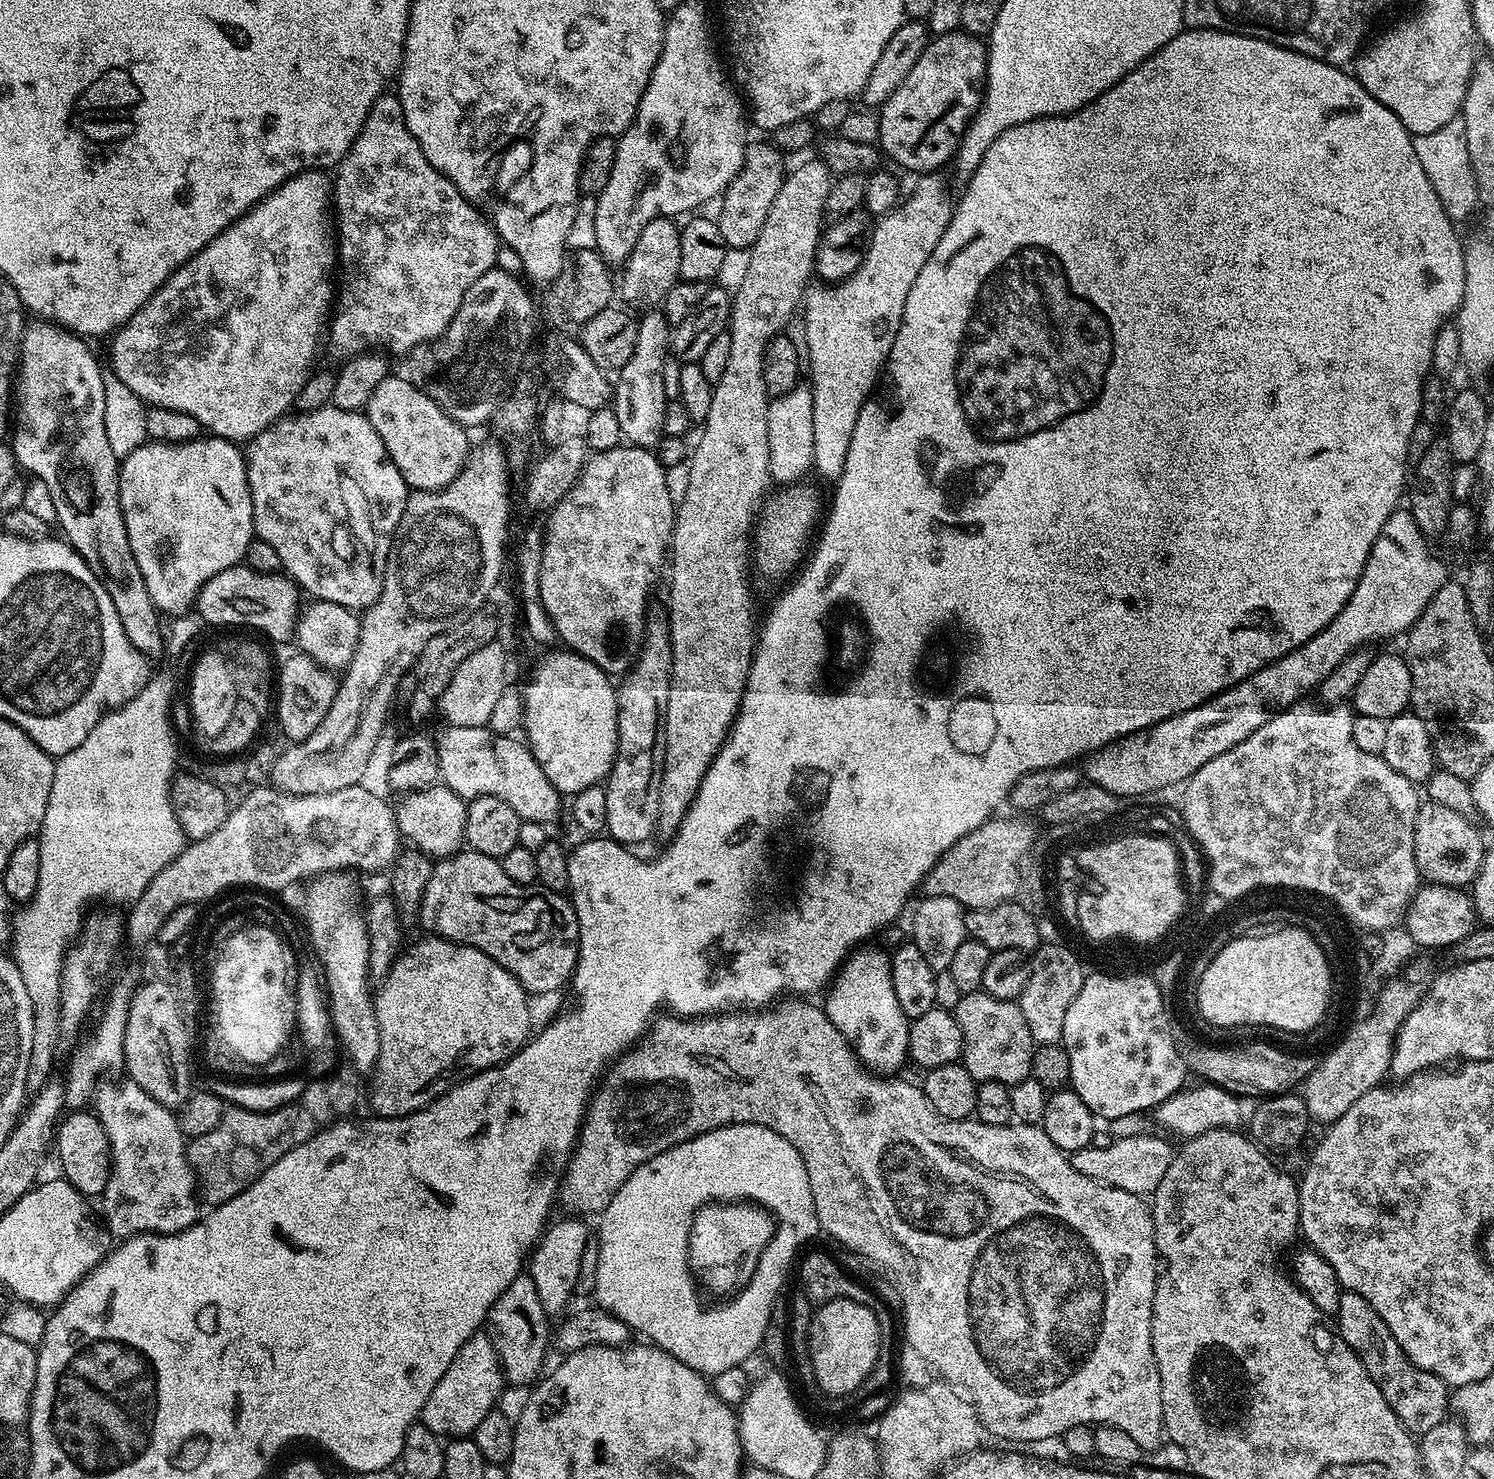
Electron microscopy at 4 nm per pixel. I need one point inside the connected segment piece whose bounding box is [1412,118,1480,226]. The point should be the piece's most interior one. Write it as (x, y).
(1444, 155)

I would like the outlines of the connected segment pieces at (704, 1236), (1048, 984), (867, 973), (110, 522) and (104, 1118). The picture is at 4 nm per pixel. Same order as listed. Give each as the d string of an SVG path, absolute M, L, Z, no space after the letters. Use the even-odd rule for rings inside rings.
M717 1202L705 1204L700 1208L694 1214L690 1226L688 1266L692 1270L693 1277L702 1274L702 1278L706 1278L706 1283L703 1284L705 1289L714 1286L715 1294L717 1290L725 1288L722 1290L722 1298L730 1294L732 1282L734 1282L734 1294L744 1288L756 1269L752 1265L752 1204Z
M1049 942L1041 943L1030 963L1032 973L1026 982L1026 990L1022 990L1018 1001L1022 1014L1026 1014L1026 1026L1030 1026L1030 1034L1037 1045L1060 1044L1066 1010L1070 1010L1070 1002L1074 1002L1074 998L1078 998L1078 990L1082 990L1086 969L1080 965L1081 957L1064 949L1054 948Z
M860 946L840 965L831 984L826 989L822 1000L824 1012L838 1026L838 1030L852 1045L856 1057L865 1068L877 1074L896 1074L900 1067L909 1063L908 1054L908 1025L910 1023L906 1014L902 1014L902 1006L898 1006L898 998L894 995L894 978L892 977L892 961L889 953L880 948Z
M37 319L29 323L24 330L24 337L20 339L20 355L18 357L18 375L14 380L14 431L10 436L10 447L16 456L16 463L21 469L29 472L29 477L40 480L50 490L50 498L54 498L54 510L56 511L56 524L61 528L63 539L71 544L72 549L78 553L94 570L94 574L102 582L102 586L110 594L110 602L114 602L114 610L118 610L118 622L122 622L122 630L126 630L126 638L143 656L155 658L164 652L164 639L160 629L161 613L156 611L154 602L150 598L150 590L142 578L142 570L138 570L138 562L134 562L134 554L130 550L130 538L126 538L126 522L122 514L120 505L120 465L121 461L116 458L110 450L109 439L106 438L105 427L105 391L102 384L103 367L101 362L96 361L96 356L87 348L85 341L77 336L75 332L70 332L66 328L60 327L46 320Z
M127 1078L101 1083L94 1111L106 1130L112 1155L110 1182L106 1182L102 1197L102 1220L109 1233L116 1238L144 1232L165 1236L195 1224L202 1215L201 1209L196 1209L198 1181L188 1161L188 1145L177 1113L162 1102L154 1102L142 1086Z

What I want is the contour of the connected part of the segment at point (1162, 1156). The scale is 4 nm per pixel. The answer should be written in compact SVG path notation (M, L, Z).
M1143 1134L1136 1137L1113 1138L1110 1146L1092 1145L1071 1153L1070 1159L1078 1174L1086 1174L1086 1178L1096 1180L1099 1184L1109 1184L1118 1190L1126 1190L1130 1194L1144 1198L1156 1191L1158 1182L1166 1174L1174 1155L1173 1145L1163 1140L1165 1137Z

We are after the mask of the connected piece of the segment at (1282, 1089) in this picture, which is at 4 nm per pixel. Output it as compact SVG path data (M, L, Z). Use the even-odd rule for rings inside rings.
M1179 1041L1180 1056L1193 1077L1201 1076L1201 1081L1225 1088L1237 1097L1256 1096L1267 1098L1291 1093L1303 1085L1304 1079L1317 1066L1315 1059L1299 1056L1296 1052L1283 1052L1272 1044L1236 1044L1233 1048L1219 1048L1205 1042ZM1259 1092L1261 1092L1259 1094Z

